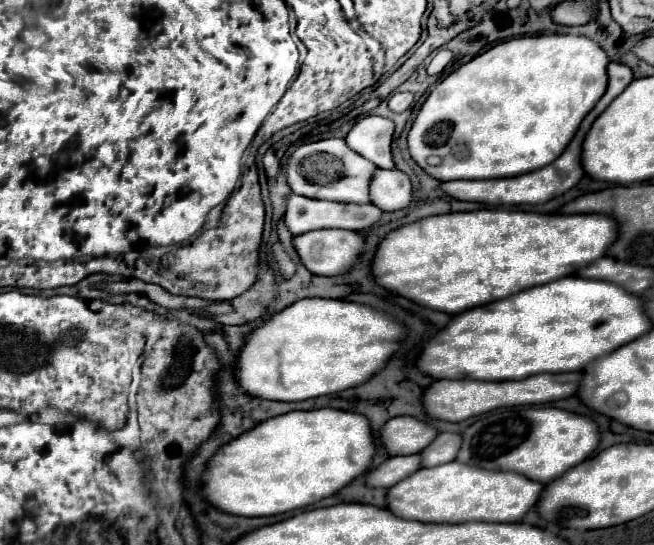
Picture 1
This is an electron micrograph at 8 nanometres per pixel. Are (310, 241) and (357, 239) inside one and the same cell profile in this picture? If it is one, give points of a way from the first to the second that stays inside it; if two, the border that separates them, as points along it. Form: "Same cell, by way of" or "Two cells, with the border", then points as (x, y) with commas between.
Same cell, by way of (350, 237)

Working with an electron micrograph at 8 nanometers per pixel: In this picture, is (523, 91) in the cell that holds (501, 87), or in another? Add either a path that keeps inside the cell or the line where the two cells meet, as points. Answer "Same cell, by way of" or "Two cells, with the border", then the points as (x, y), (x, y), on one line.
Same cell, by way of (520, 98)

